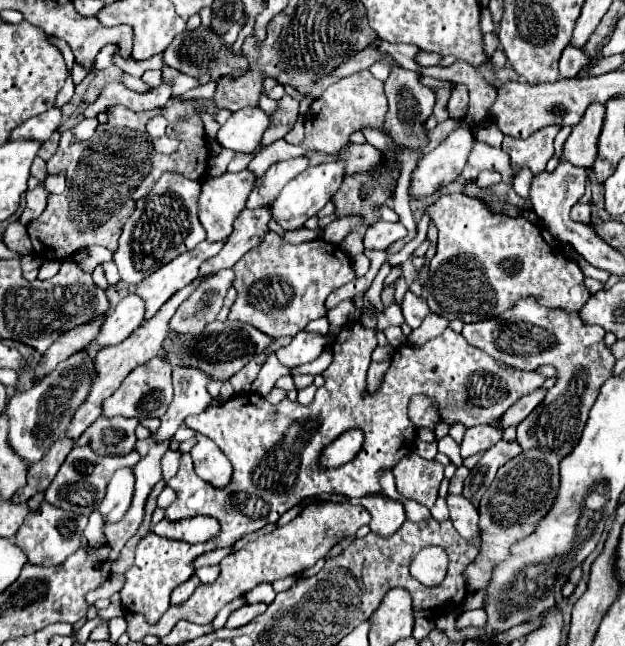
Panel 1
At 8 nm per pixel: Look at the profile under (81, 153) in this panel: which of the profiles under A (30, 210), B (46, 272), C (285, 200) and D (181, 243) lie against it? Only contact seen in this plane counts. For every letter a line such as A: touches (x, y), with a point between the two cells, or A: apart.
A: touches (41, 213)
B: touches (51, 260)
C: apart
D: touches (147, 194)

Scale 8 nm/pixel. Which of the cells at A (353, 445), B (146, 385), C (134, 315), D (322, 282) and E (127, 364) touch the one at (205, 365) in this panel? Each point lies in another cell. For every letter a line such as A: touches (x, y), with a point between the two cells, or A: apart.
A: apart
B: touches (166, 361)
C: apart
D: touches (253, 326)
E: touches (162, 343)

